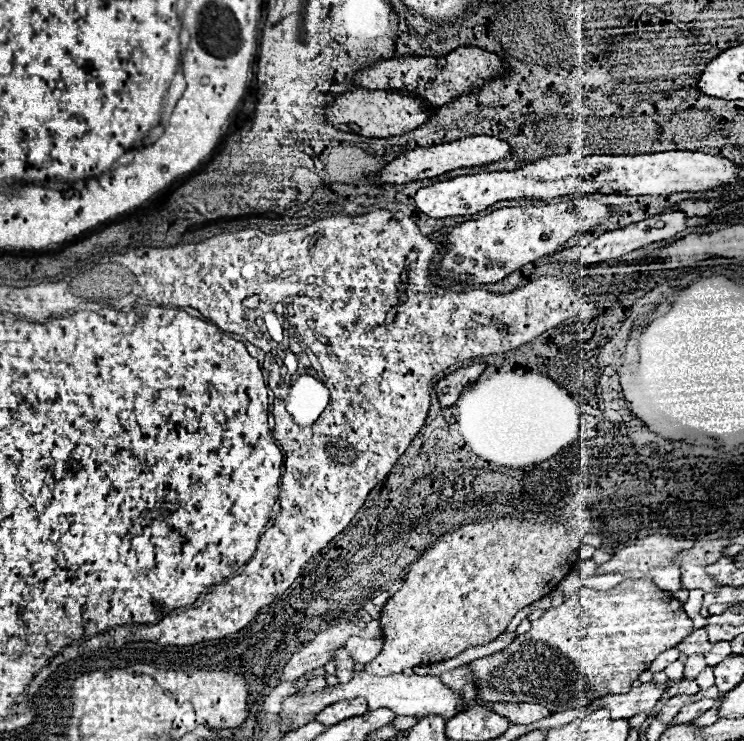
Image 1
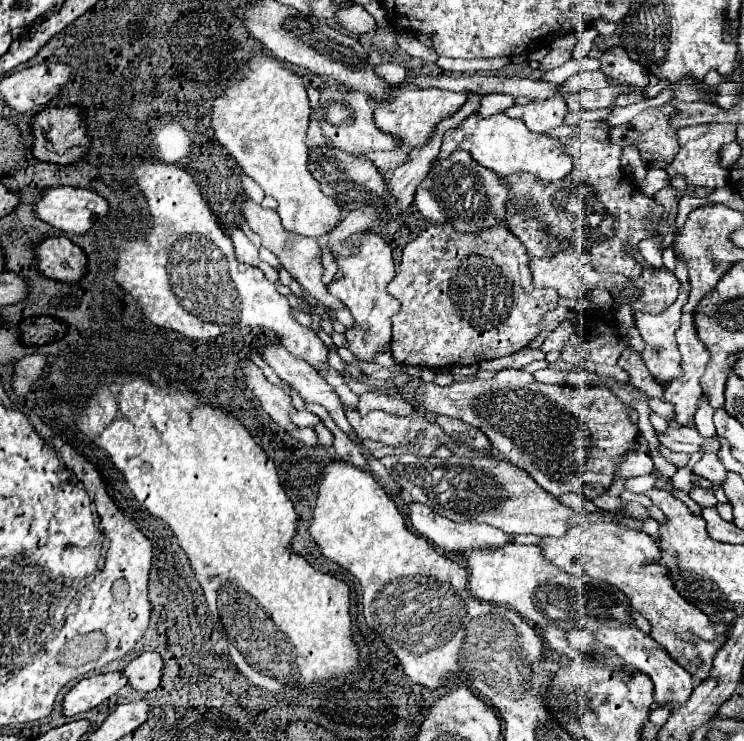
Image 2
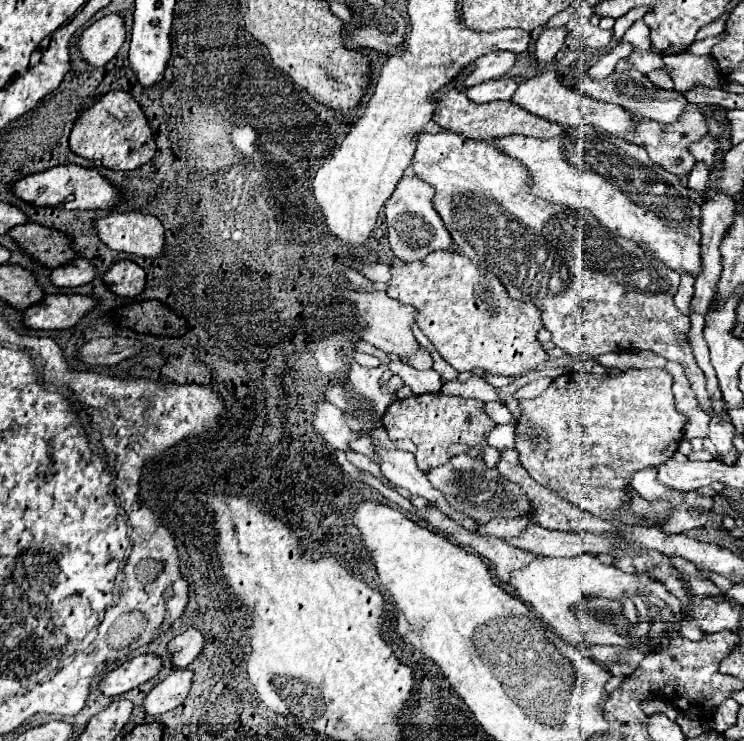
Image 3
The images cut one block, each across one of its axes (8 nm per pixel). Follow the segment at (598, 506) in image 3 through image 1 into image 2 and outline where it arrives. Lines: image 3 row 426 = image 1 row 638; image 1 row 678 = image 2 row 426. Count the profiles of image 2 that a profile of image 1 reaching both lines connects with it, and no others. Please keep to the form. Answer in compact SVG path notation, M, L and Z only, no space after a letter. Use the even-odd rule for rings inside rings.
M346 364L348 376L364 382L372 390L398 396L412 404L412 408L426 408L428 412L460 418L462 422L480 428L492 448L496 448L502 458L526 470L540 488L552 496L564 492L580 492L586 498L598 498L608 492L616 464L620 456L636 448L634 438L638 436L638 426L626 416L628 406L622 404L608 388L572 388L560 384L536 382L532 374L520 370L500 370L492 380L464 380L450 386L434 386L420 380L418 390L400 392L384 390L388 380L376 380L362 374L354 364ZM556 454L572 456L556 466Z

